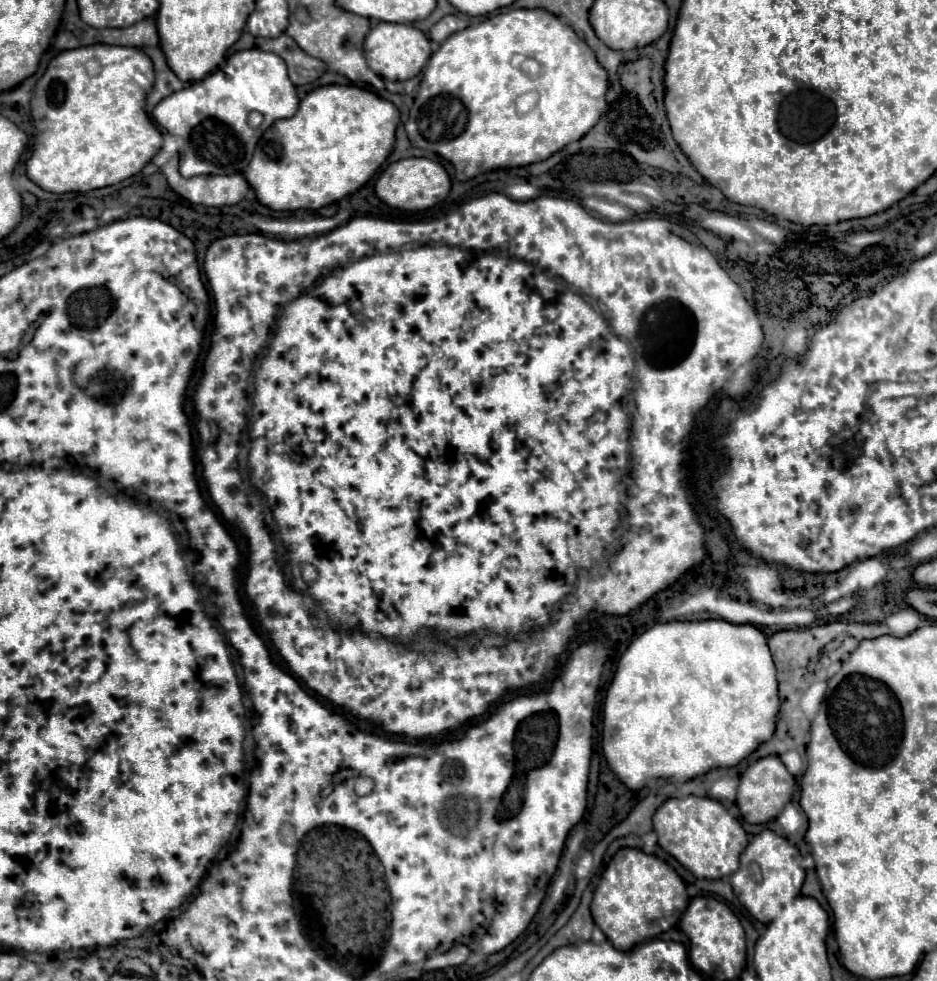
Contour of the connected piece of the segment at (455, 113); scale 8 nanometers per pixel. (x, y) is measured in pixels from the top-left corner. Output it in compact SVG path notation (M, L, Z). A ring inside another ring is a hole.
M536 8L536 10L510 10L510 12L494 14L476 26L468 26L460 32L454 32L452 36L448 36L440 44L440 50L432 54L428 66L422 72L420 90L414 98L412 108L410 108L406 132L408 132L412 146L424 148L424 150L434 150L444 160L454 164L458 180L470 180L470 178L474 178L482 172L488 172L488 170L518 168L518 166L530 166L534 162L542 162L542 160L550 158L552 154L556 154L558 150L562 150L564 146L568 146L570 142L580 140L598 122L602 110L606 108L606 100L604 100L606 90L608 90L606 70L598 64L598 60L596 60L594 52L588 48L588 44L582 38L578 38L576 32L564 20L550 14L548 10L540 10L540 8Z

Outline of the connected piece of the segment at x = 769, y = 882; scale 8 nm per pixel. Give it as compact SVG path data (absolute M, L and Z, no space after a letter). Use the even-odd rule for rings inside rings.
M762 830L752 838L740 856L740 868L730 876L730 884L742 906L758 920L768 924L784 904L790 904L802 888L804 870L800 866L800 852L786 838L772 830Z

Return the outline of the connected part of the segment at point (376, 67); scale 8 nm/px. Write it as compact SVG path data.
M380 22L376 24L370 34L364 40L364 54L370 70L378 74L384 80L410 80L422 72L426 66L432 50L430 50L430 40L426 38L424 32L414 28L412 24L390 24L390 22Z

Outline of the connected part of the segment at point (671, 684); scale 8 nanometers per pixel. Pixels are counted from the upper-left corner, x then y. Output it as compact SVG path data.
M700 620L700 622L664 622L654 624L652 628L644 630L638 638L630 642L626 652L622 654L614 680L606 694L604 704L604 732L602 732L602 750L606 756L606 762L614 776L622 780L622 784L630 790L640 790L646 786L650 778L674 778L678 782L690 782L702 774L706 774L712 768L732 768L740 760L744 760L748 754L752 754L760 744L772 738L776 728L776 714L780 710L778 700L778 688L776 688L776 668L772 654L766 644L766 636L750 626L750 624L730 624L726 620Z

